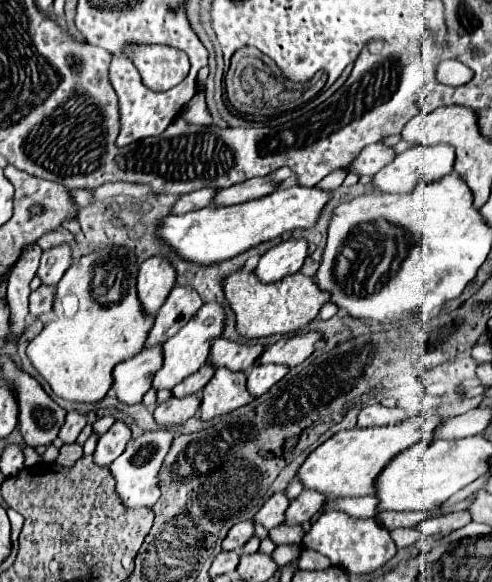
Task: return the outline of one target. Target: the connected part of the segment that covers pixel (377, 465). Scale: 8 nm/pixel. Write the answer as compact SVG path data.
M437 393L433 403L433 413L425 415L411 415L403 419L401 423L383 425L383 427L369 427L369 429L349 429L339 431L333 437L329 437L325 443L321 443L301 465L299 479L307 489L317 489L321 493L327 493L327 497L339 499L339 497L359 497L359 495L373 495L377 491L377 477L387 467L387 463L399 455L401 451L409 449L411 445L425 441L429 443L435 439L437 427L449 419L449 415L441 415L441 405L453 403L455 397L445 397Z

